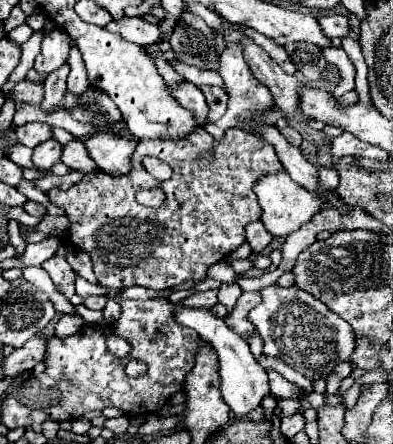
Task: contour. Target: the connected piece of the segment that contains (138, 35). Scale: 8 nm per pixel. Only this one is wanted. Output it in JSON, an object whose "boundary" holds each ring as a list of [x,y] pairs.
{"boundary":[[[125,17],[121,21],[111,21],[105,25],[107,31],[121,35],[125,41],[135,45],[151,45],[161,41],[161,29],[153,23],[147,23],[143,19]]]}

